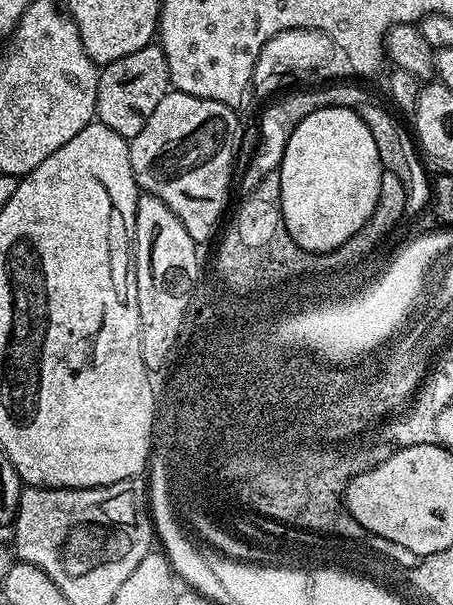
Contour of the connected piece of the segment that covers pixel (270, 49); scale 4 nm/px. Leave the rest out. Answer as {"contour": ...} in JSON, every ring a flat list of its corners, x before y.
{"contour":[[300,25,276,33,276,37,269,39,264,49,260,49,253,82,258,84,265,79,275,79,282,83,286,75,295,75,298,79,310,78,310,81,354,81,359,78,358,67,354,67,354,59,350,59,350,51,346,51,342,43,334,43,322,27,308,29]]}

